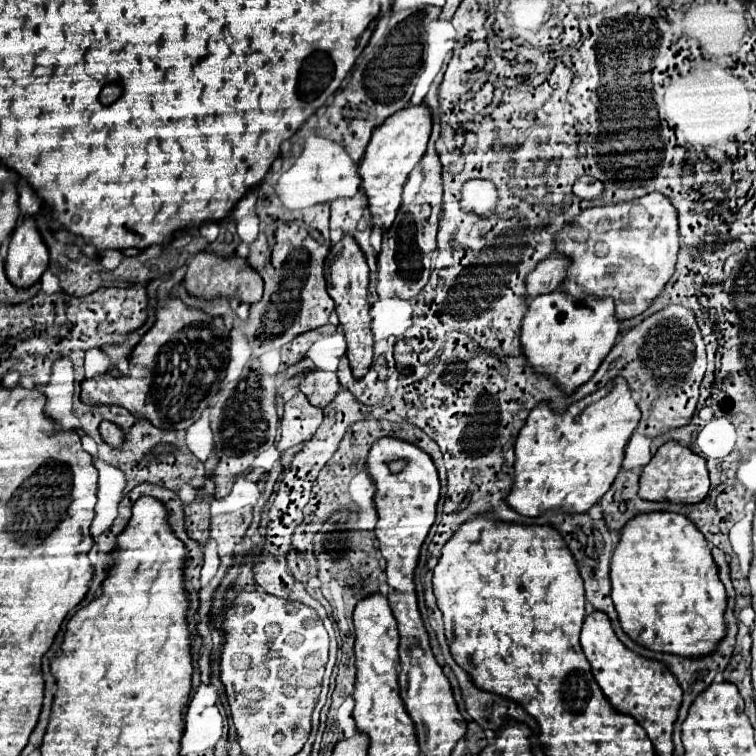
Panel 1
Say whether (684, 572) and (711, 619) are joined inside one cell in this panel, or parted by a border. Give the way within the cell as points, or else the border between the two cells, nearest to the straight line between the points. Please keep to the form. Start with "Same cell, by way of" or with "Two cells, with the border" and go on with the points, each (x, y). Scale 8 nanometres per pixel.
Same cell, by way of (697, 592)

